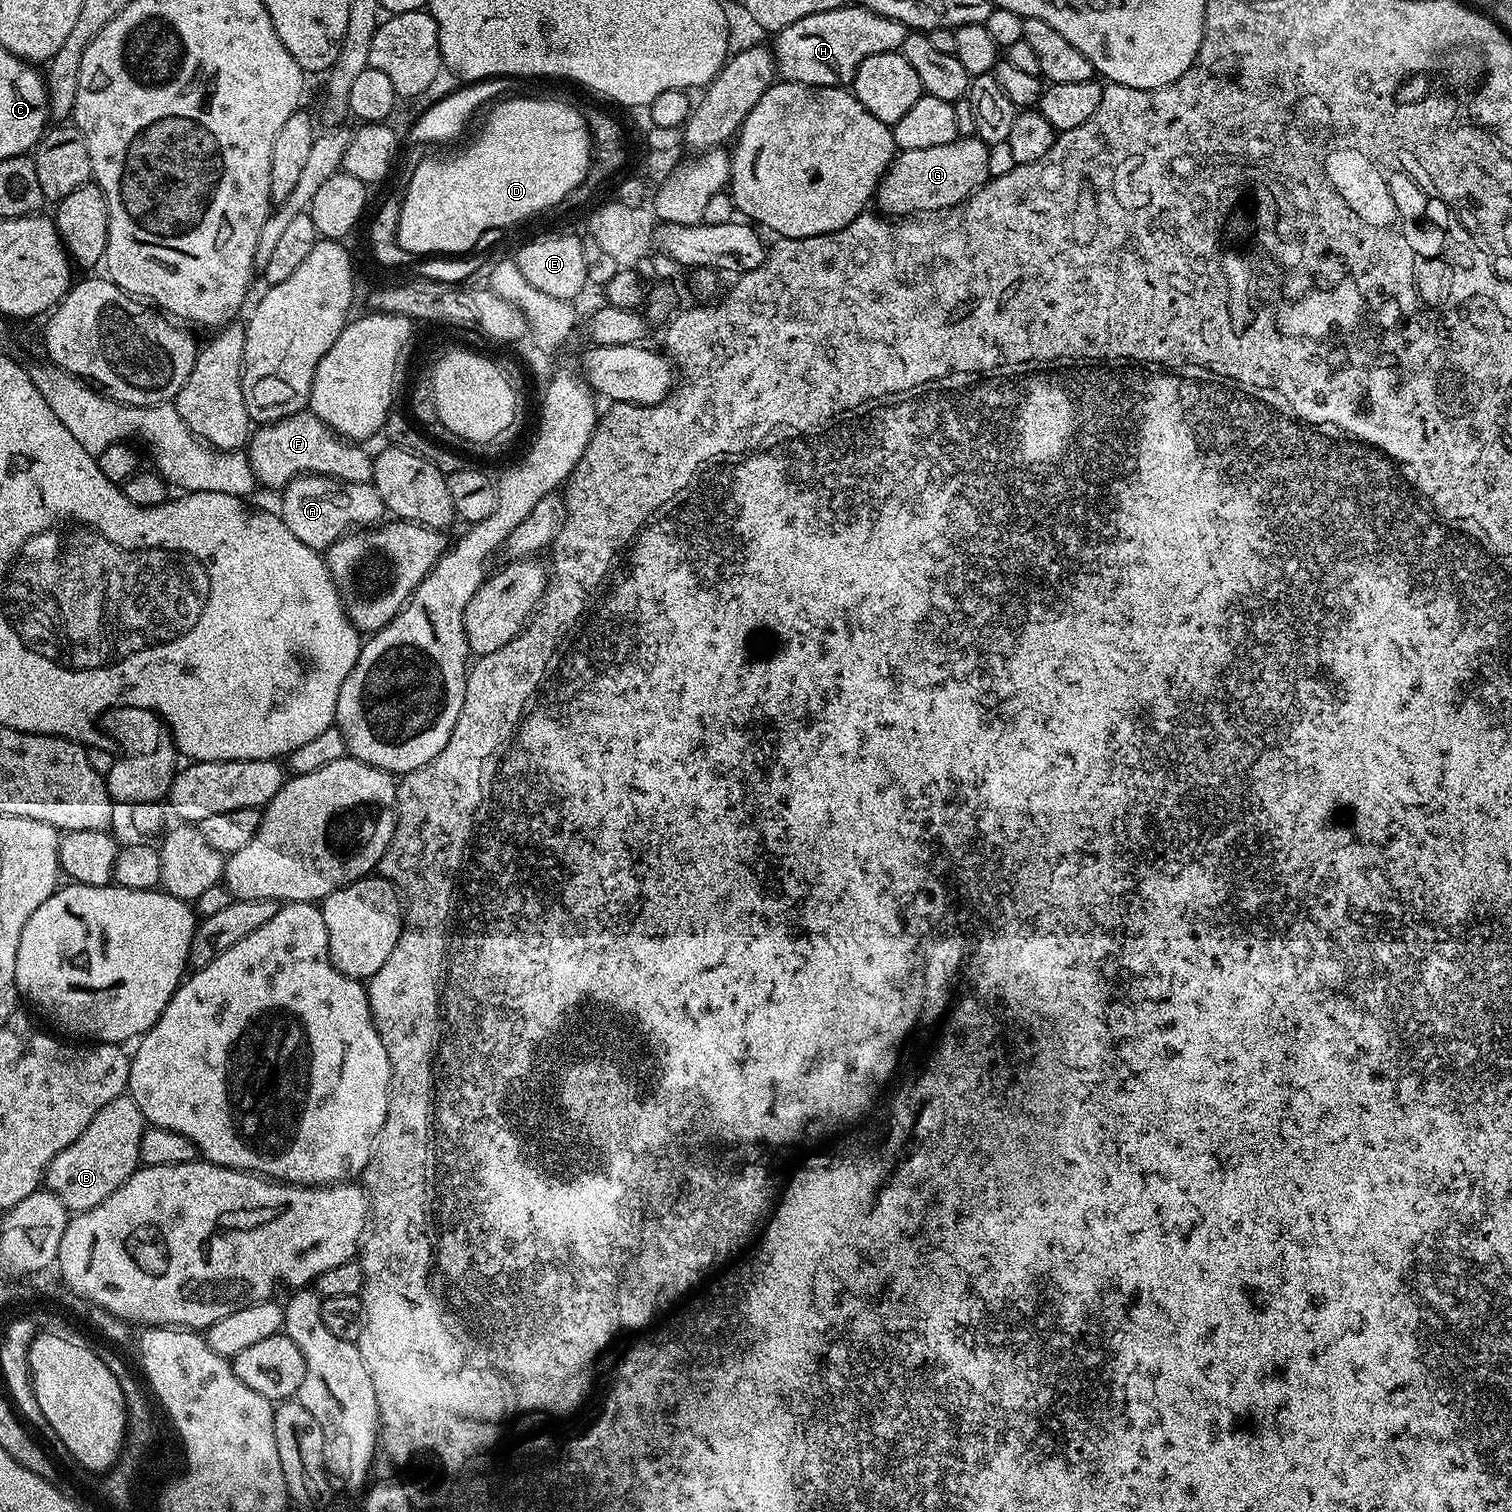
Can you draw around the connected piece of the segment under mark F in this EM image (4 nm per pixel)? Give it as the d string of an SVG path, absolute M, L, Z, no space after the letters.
M311 410L296 412L276 424L259 425L246 445L248 461L256 475L257 485L283 490L301 474L331 476L334 480L369 483L372 478L373 457L367 447L346 440L326 427Z

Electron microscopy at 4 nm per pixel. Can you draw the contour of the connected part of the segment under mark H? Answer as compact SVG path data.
M845 6L822 14L810 14L810 18L802 18L794 22L794 26L786 26L786 30L775 33L773 40L776 41L771 41L770 44L772 56L776 59L775 75L789 84L809 84L812 88L848 86L851 85L858 66L862 66L866 58L874 54L901 51L908 35L910 30L906 25L859 6Z

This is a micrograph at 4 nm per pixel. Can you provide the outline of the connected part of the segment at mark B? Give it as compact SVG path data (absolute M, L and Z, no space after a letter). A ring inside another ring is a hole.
M131 1095L114 1098L114 1102L102 1106L102 1110L94 1114L90 1126L82 1130L80 1137L66 1146L54 1162L50 1162L46 1177L47 1191L53 1192L72 1214L98 1206L141 1167L140 1143L145 1127L142 1110L138 1110Z

